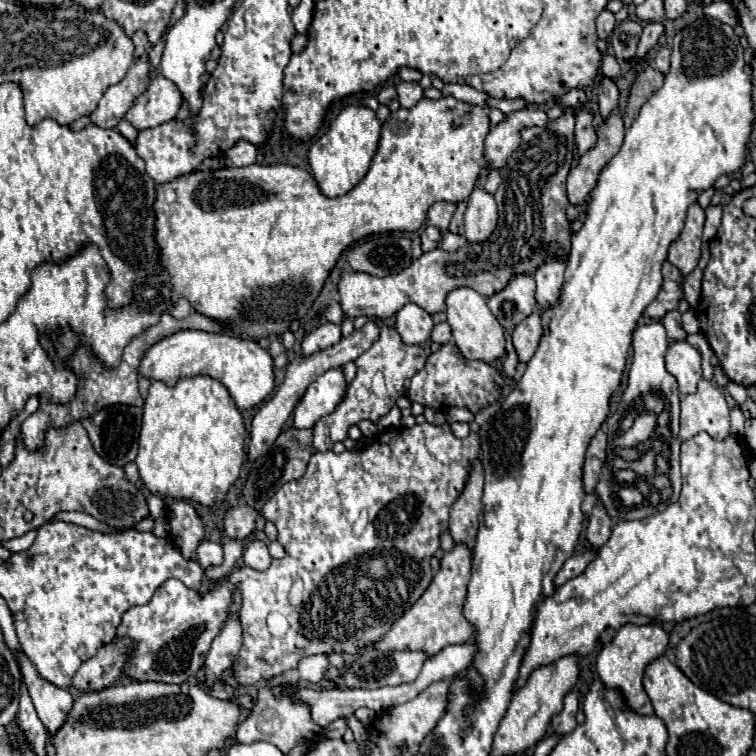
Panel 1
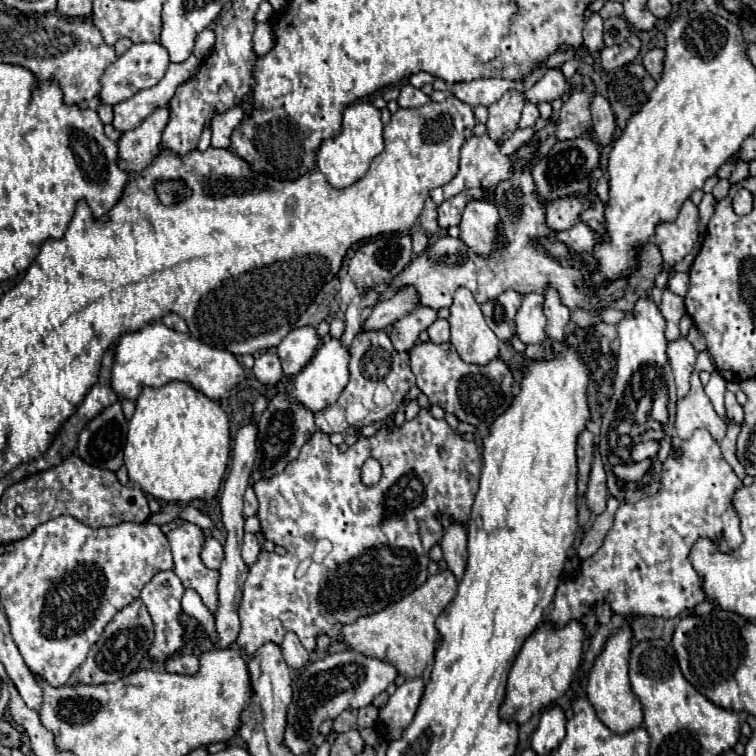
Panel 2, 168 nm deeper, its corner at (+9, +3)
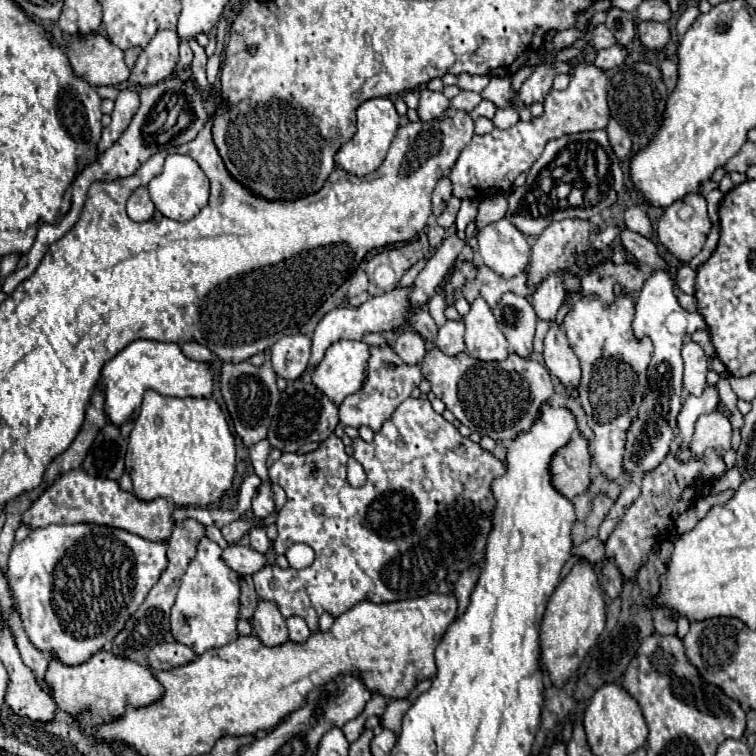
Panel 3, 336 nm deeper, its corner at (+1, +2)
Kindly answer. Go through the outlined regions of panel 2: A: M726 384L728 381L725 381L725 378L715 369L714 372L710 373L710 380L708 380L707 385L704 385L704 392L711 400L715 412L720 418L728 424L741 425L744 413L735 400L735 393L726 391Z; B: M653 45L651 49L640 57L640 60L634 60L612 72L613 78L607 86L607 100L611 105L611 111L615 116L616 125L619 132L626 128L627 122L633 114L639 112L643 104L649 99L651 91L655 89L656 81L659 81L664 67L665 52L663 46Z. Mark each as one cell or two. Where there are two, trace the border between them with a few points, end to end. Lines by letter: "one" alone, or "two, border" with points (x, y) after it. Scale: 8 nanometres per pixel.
A: two, border (726, 391), (723, 394), (725, 419)
B: two, border (640, 59), (644, 69), (656, 80)

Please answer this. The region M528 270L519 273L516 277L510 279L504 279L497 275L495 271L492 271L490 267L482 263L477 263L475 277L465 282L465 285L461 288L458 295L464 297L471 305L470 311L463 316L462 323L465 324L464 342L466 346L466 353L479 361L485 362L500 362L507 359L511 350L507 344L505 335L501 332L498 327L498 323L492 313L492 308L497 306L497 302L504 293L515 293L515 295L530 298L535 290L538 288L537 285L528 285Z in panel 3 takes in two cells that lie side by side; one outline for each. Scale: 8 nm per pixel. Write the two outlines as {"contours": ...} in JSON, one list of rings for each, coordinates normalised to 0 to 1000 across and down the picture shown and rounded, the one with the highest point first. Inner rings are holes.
{"contours":[[[[634,347],[630,351],[628,366],[615,373],[606,390],[614,393],[622,402],[630,393],[635,393],[642,396],[647,406],[655,407],[667,388],[681,388],[701,394],[712,378],[697,376],[698,364],[698,357],[694,357],[683,366],[667,369],[648,353]]],[[[630,393],[622,403],[622,411],[611,421],[616,467],[624,475],[642,479],[671,475],[676,463],[659,433],[651,407],[635,393]]]]}

